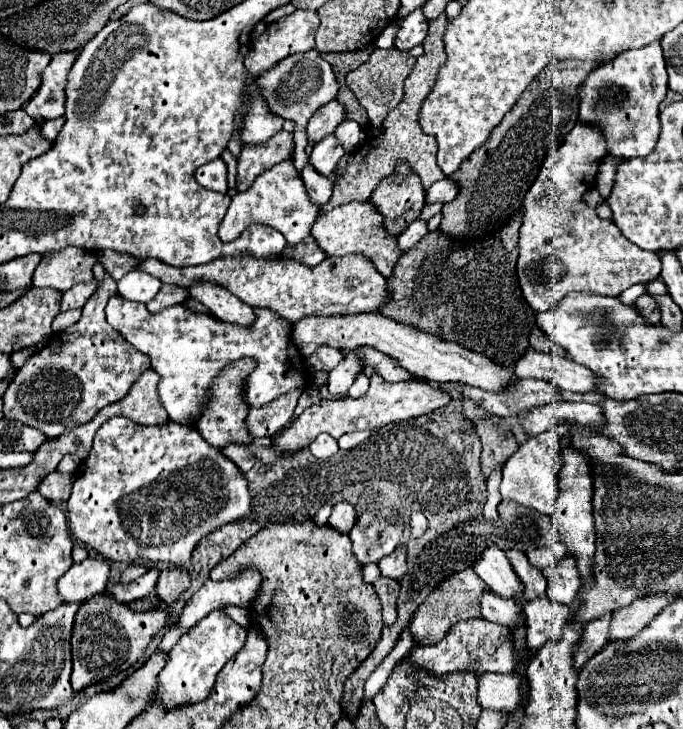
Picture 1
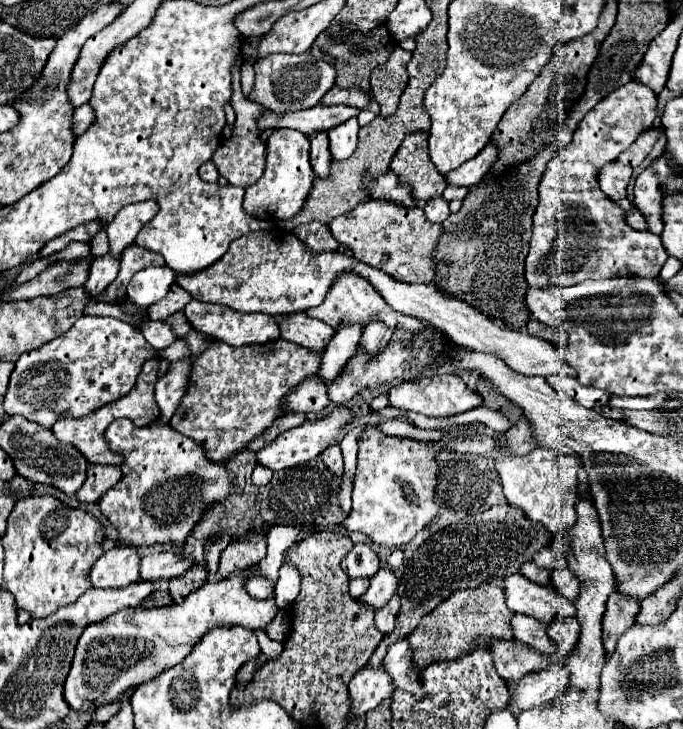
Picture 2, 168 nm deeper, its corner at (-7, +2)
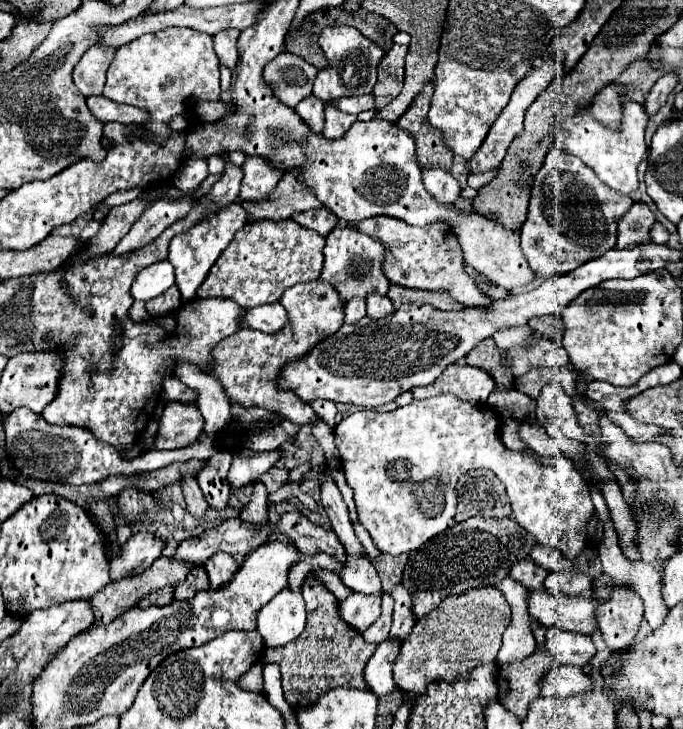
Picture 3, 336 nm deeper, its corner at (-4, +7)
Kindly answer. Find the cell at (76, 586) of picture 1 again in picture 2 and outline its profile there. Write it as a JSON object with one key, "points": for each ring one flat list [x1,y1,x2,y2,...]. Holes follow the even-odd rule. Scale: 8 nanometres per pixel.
{"points":[[132,546,112,548,92,566,90,582,96,588,124,588,140,582,140,560,140,554]]}

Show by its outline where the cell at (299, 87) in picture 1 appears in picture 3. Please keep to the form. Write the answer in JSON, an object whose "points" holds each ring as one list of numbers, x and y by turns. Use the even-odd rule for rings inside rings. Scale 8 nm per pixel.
{"points":[[281,51,269,65,265,65,265,83,287,107,297,107,313,91,313,83,319,69,307,63,303,57,289,51]]}

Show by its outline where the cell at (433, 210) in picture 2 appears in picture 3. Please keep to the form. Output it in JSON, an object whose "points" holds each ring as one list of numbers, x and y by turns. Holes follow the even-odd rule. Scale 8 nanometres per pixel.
{"points":[[441,169,423,171,423,183,425,183,425,189,433,195,437,203,453,205,459,199,461,187,457,179,447,171,441,171]]}

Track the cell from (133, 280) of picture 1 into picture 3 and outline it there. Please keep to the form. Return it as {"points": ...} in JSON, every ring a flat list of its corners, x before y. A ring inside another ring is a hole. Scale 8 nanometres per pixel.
{"points":[[159,261,137,273,131,285,131,295,135,301,149,301,165,293,173,283,175,283,173,265,169,261]]}

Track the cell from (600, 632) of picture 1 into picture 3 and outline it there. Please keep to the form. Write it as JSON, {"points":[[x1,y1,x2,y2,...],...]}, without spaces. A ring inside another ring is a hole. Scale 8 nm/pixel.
{"points":[[613,587,609,601,599,605,597,623,603,641,613,651,631,645,643,621,643,601,627,587]]}

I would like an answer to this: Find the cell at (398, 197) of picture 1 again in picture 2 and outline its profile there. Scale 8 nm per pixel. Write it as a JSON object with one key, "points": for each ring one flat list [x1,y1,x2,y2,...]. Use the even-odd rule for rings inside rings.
{"points":[[416,132,404,138,390,162,390,170,396,172,402,182,412,186,414,198,420,202,440,196,448,186,446,176,436,170,428,156,428,136,424,132]]}

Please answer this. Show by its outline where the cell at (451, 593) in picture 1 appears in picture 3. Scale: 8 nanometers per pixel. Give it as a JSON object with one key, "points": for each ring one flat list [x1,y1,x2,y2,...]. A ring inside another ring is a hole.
{"points":[[497,587,469,589,467,593,443,599,437,611,431,611,415,621,411,635,401,645,401,653,397,655,393,667,397,687,419,695,425,693,429,681,453,681,485,661,495,661,501,647,501,635,509,621,511,607]]}

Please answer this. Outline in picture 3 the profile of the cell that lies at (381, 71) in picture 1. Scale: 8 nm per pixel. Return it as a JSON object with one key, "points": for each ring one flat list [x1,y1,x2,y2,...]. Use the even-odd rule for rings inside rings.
{"points":[[393,45,389,53,383,55,383,59,377,65,377,83,373,89,375,97,389,97,395,99,397,93,403,89,403,67,405,67,405,45]]}

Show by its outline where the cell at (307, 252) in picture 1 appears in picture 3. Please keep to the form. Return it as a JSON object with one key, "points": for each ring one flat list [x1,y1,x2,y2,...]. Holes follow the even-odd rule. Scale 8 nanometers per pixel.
{"points":[[317,209,317,211,303,211,303,213,293,213,291,215,293,221,297,221,301,227,317,231,319,235,329,235,335,225,337,225,337,217,327,211,327,209]]}

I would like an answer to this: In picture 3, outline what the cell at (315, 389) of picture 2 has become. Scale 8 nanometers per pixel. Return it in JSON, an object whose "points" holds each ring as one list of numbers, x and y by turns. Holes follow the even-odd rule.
{"points":[[317,399,317,401,311,401,309,403,311,405,311,409,315,411,315,415,319,417,319,419,323,419,327,425,335,425,335,413,337,413,337,409,335,409,335,403,333,401,325,401,325,399]]}

